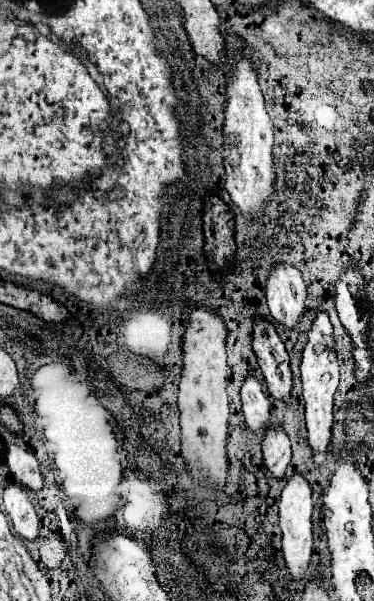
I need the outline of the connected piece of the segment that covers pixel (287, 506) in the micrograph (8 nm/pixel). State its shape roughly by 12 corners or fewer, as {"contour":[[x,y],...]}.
{"contour":[[301,473],[279,499],[293,581],[313,553],[313,489]]}

